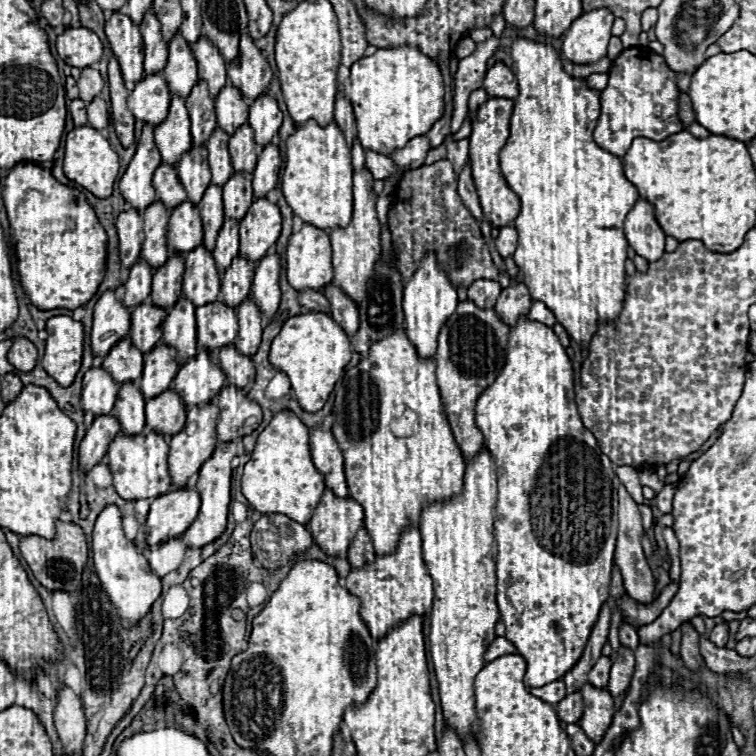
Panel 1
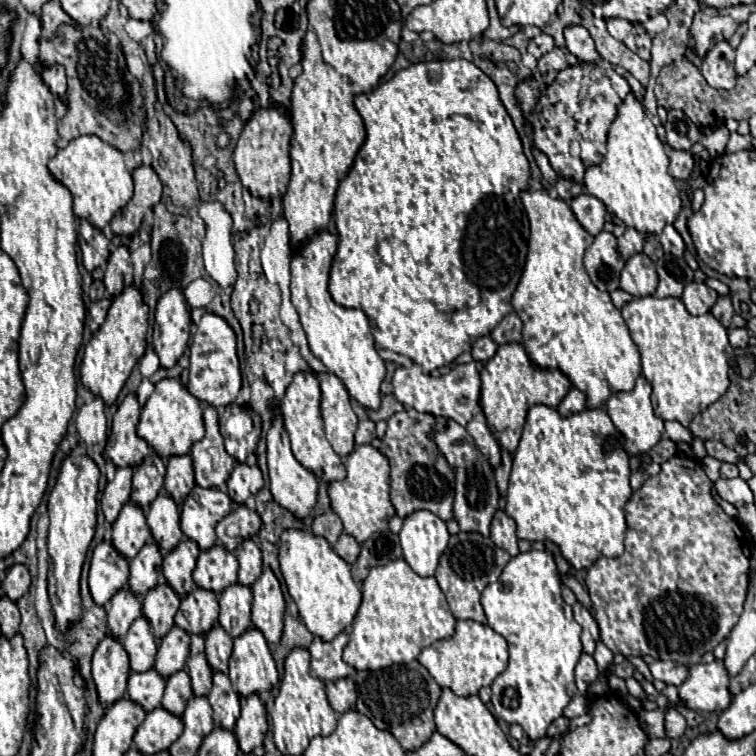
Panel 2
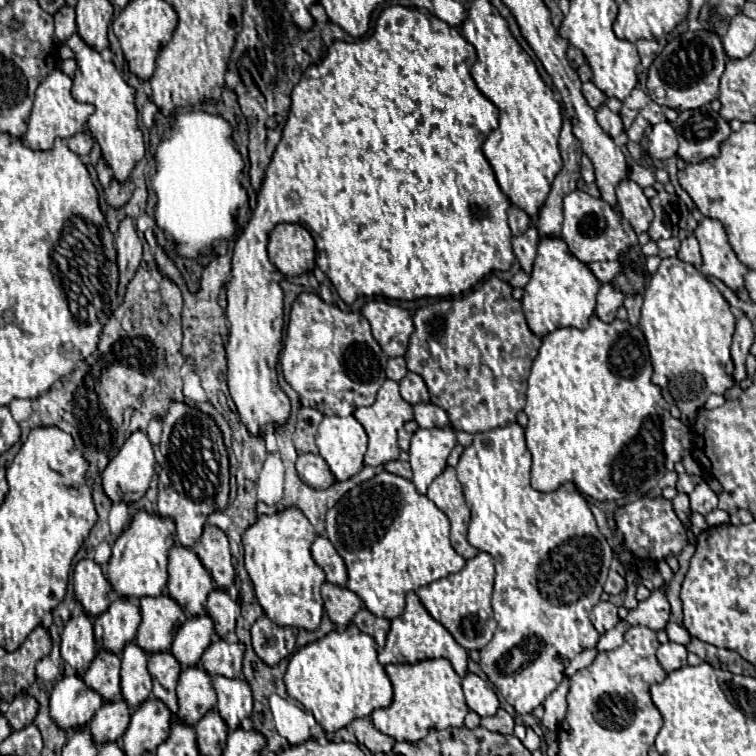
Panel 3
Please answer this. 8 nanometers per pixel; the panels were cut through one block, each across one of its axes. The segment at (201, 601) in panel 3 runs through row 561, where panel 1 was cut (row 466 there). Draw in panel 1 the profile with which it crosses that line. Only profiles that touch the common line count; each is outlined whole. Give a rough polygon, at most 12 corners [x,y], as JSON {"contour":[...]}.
{"contour":[[218,404],[187,409],[170,440],[172,488],[186,486],[216,448]]}

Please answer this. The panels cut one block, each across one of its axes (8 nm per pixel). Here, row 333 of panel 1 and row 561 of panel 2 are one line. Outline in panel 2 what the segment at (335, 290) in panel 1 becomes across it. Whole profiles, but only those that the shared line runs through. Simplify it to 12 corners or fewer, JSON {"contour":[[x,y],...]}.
{"contour":[[342,534],[334,552],[348,564],[354,564],[360,552],[352,536]]}

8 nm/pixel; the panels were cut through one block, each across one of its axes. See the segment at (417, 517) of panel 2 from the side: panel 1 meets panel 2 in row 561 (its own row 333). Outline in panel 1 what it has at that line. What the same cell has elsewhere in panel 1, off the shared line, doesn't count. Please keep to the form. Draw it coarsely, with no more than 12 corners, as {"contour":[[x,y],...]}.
{"contour":[[428,254],[404,288],[406,336],[436,354],[456,290]]}

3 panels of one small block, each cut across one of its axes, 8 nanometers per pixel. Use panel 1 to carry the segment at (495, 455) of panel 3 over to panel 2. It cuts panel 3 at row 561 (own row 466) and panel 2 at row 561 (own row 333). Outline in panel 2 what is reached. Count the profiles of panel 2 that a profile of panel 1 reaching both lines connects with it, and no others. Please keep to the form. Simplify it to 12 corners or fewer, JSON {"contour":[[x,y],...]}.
{"contour":[[552,554],[482,592],[510,662],[492,706],[530,740],[572,700],[582,628]]}

